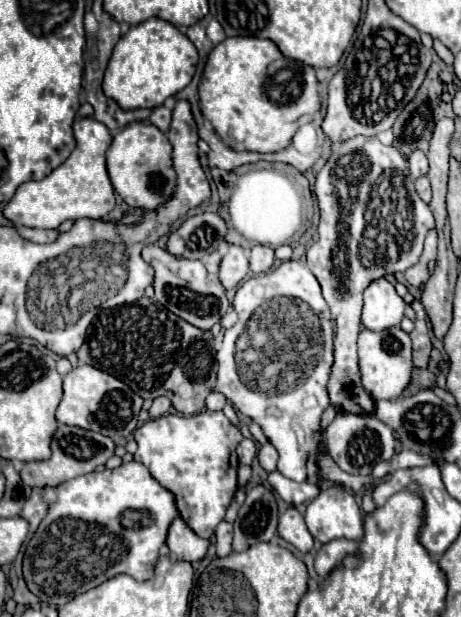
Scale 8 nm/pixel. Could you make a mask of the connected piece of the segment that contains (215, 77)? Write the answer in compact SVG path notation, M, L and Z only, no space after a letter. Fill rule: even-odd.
M250 35L226 37L210 51L198 93L202 115L236 151L274 153L288 147L298 127L320 109L316 71L286 59L274 41Z

